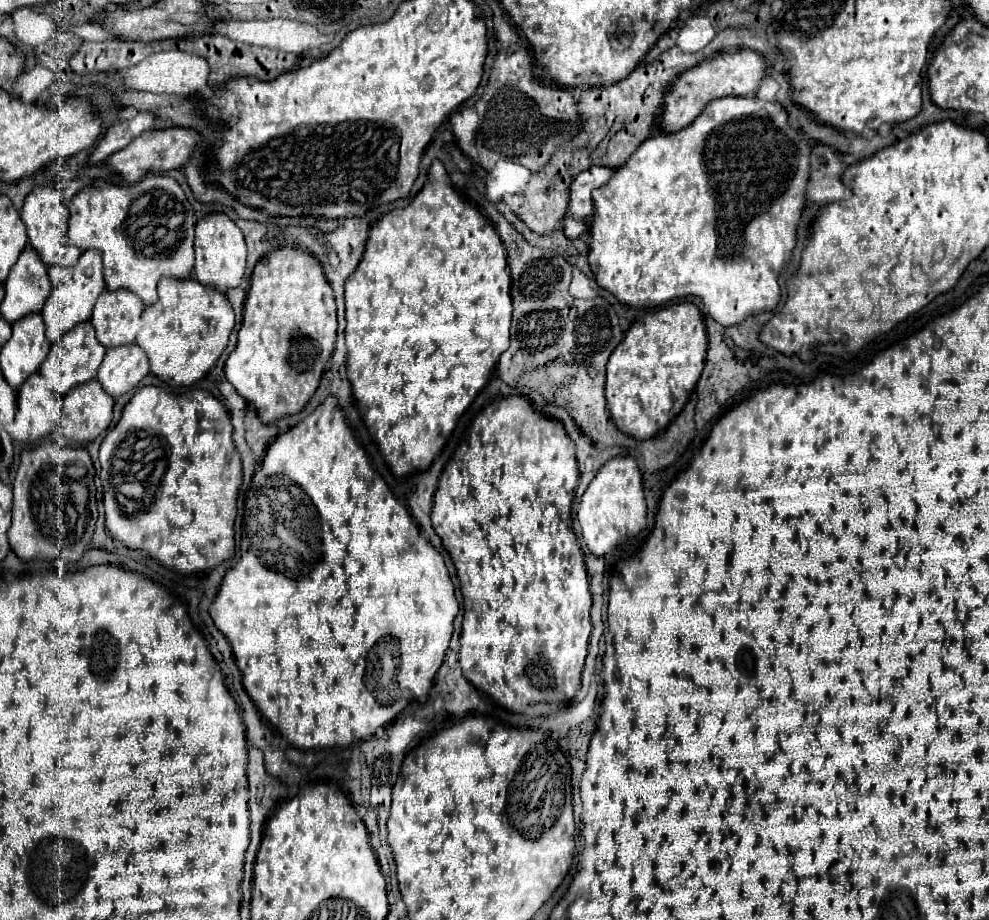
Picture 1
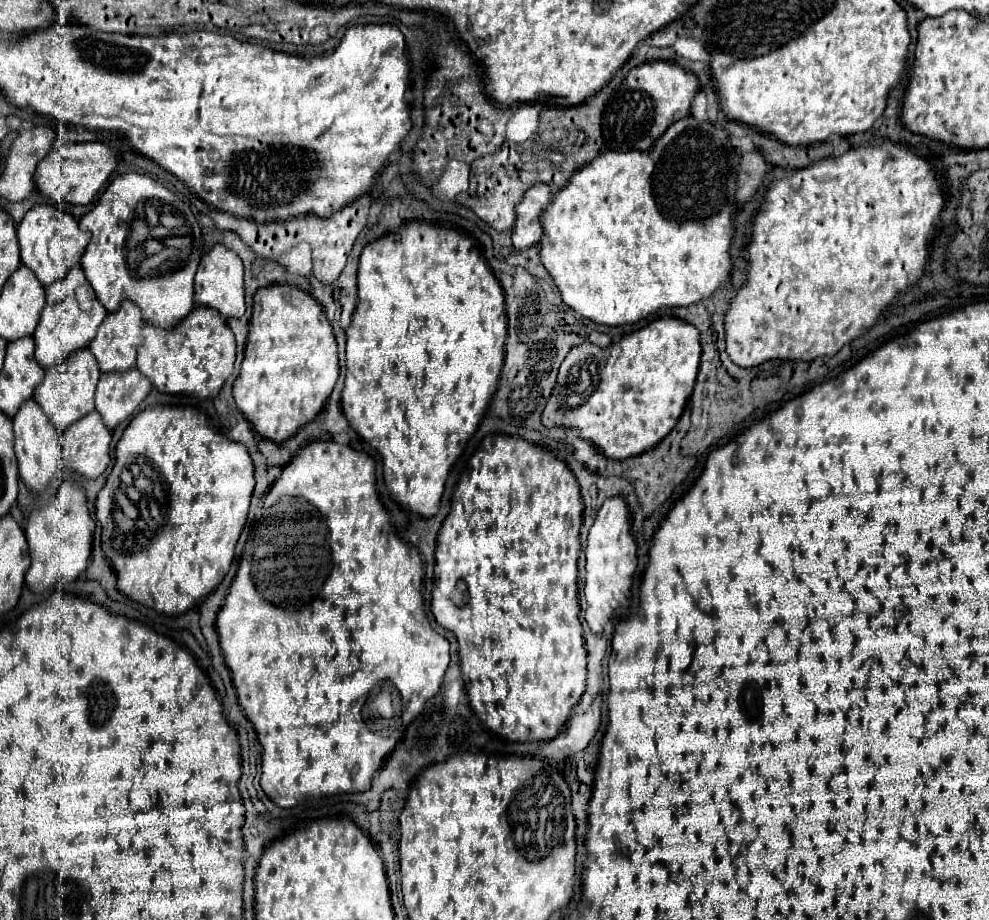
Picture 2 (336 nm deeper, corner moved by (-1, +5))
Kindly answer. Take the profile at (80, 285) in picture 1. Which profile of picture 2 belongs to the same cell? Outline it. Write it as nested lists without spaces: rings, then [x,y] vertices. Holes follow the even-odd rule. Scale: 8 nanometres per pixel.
[[[72,267],[72,271],[64,275],[64,279],[54,281],[48,287],[46,295],[46,307],[32,337],[36,343],[36,361],[42,365],[42,369],[52,369],[64,359],[68,359],[74,351],[88,347],[108,311],[96,299],[96,293],[92,291],[92,285],[86,281],[84,271],[80,267]]]

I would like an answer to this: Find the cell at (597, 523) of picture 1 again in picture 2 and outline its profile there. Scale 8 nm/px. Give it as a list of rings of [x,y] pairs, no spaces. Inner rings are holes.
[[[606,499],[596,515],[594,525],[588,533],[586,549],[586,623],[592,635],[602,635],[608,619],[618,607],[628,607],[632,575],[636,569],[636,543],[630,535],[630,515],[624,507],[624,499]]]

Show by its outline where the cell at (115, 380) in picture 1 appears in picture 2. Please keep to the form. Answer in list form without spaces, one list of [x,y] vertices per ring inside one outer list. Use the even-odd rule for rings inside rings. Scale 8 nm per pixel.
[[[136,369],[124,371],[124,375],[102,375],[96,389],[96,409],[108,431],[128,419],[150,391],[152,383]]]

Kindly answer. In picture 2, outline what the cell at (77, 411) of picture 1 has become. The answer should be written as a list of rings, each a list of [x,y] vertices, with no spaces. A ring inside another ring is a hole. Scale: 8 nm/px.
[[[92,411],[92,415],[88,415],[88,419],[80,419],[80,423],[76,423],[76,427],[70,427],[62,435],[62,467],[68,471],[74,471],[86,479],[98,479],[110,463],[110,439],[112,439],[112,435],[104,427],[104,423],[100,423],[100,415],[96,415],[96,411]]]

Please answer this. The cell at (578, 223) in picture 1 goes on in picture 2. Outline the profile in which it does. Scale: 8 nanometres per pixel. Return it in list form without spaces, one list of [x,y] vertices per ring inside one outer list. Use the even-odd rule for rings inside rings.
[[[530,187],[516,205],[516,223],[512,227],[512,245],[516,249],[528,249],[540,239],[540,207],[548,203],[552,193],[548,187]]]

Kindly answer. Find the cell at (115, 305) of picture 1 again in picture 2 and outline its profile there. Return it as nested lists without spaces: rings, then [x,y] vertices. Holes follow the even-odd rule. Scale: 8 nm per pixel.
[[[124,301],[118,311],[106,315],[88,347],[102,373],[122,373],[136,365],[140,329],[142,315],[134,303]]]

